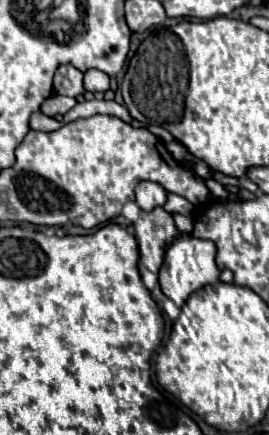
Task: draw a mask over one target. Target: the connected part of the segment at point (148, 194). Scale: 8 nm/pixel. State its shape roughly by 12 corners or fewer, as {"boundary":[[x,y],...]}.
{"boundary":[[140,181],[134,203],[142,211],[164,205],[166,191],[154,181]]}

